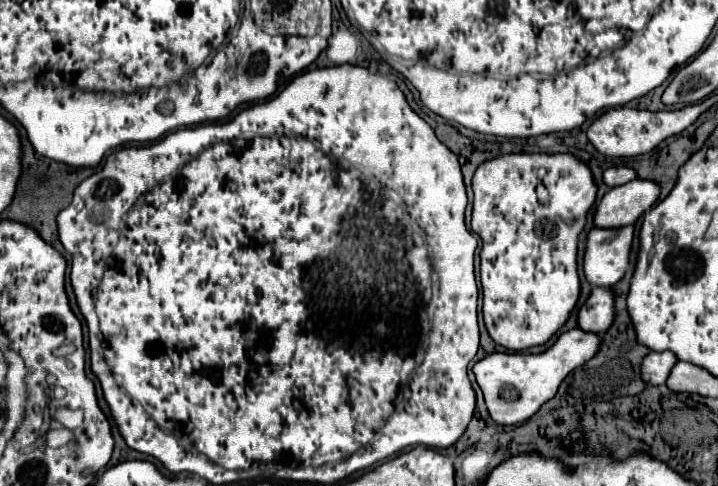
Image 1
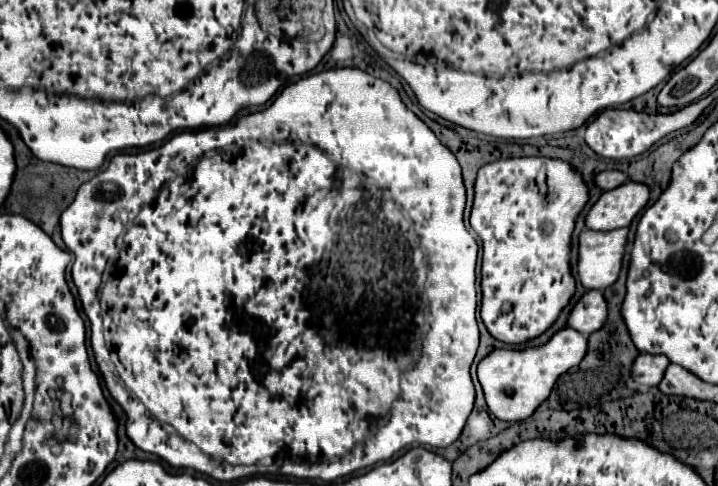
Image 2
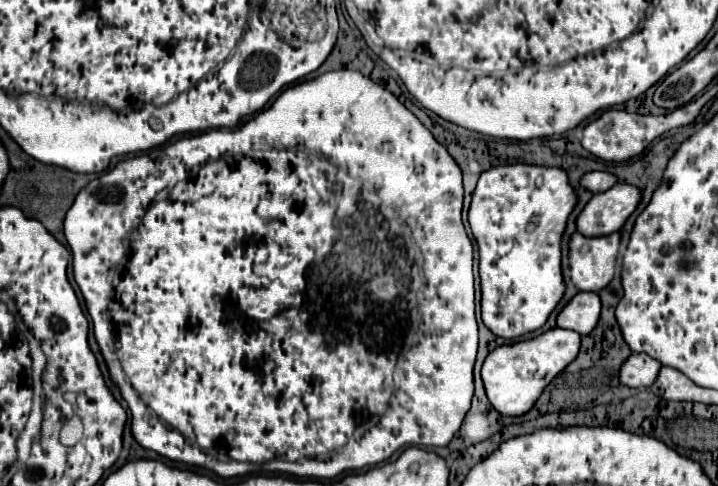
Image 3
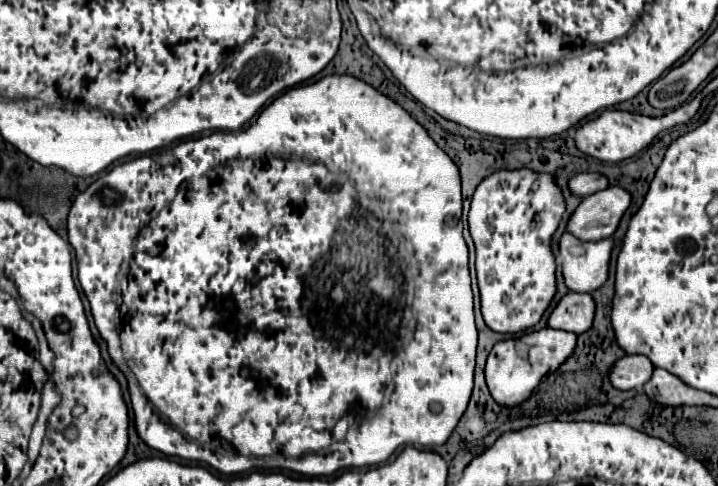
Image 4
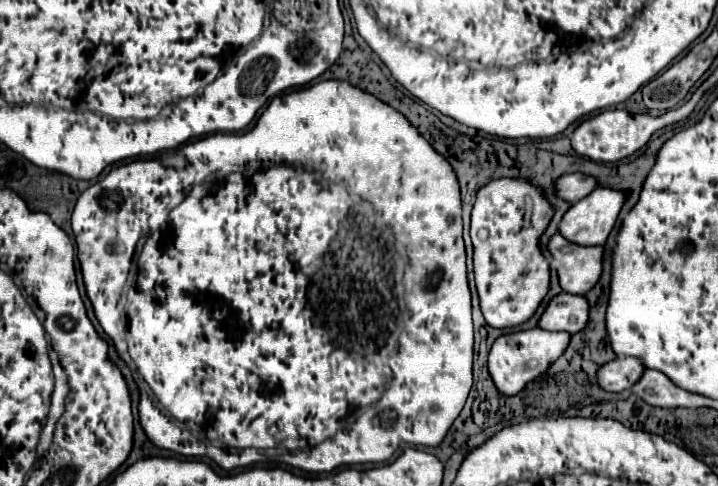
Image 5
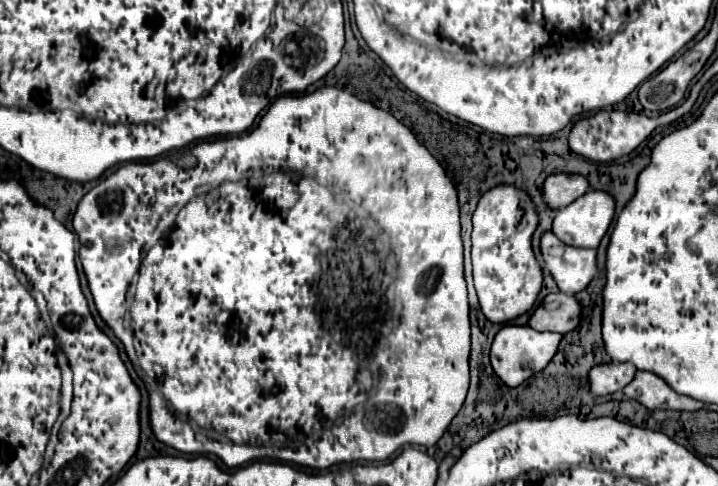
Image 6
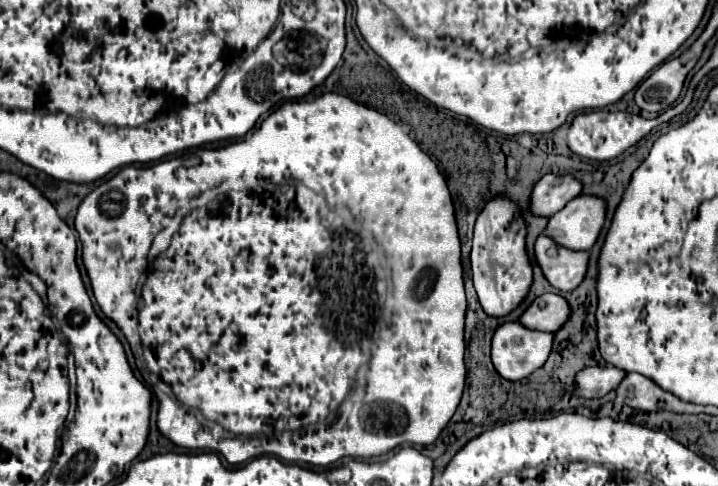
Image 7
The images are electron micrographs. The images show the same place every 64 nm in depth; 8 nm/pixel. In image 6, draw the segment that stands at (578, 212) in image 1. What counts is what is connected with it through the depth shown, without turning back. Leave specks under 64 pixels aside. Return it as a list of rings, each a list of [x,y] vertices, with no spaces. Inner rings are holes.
[[[500,184],[480,196],[472,222],[474,286],[482,314],[494,324],[508,324],[534,306],[544,282],[542,266],[532,250],[532,234],[540,222],[534,202],[524,190]]]

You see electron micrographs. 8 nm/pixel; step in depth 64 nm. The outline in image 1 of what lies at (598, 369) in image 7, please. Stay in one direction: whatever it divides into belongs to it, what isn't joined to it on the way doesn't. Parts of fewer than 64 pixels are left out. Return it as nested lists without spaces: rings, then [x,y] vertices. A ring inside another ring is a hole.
[[[664,350],[664,352],[650,352],[648,358],[644,358],[642,374],[648,384],[664,384],[666,378],[672,372],[672,366],[678,362],[676,354]]]

